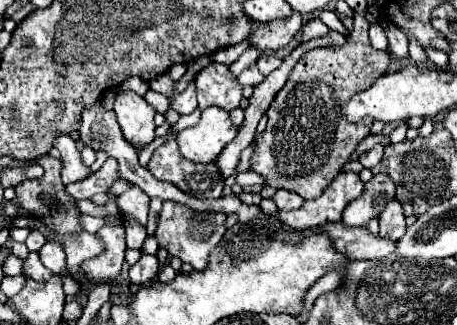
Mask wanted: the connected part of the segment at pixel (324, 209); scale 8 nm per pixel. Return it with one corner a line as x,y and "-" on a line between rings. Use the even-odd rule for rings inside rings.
339,173
321,197
305,201
299,209
281,211
279,219
291,229
303,231
317,225
341,221
343,209
363,193
363,181
357,173

